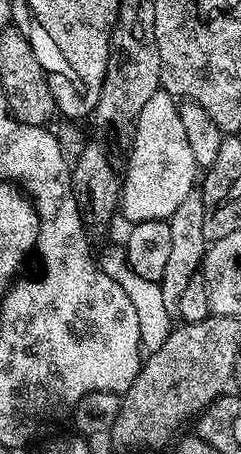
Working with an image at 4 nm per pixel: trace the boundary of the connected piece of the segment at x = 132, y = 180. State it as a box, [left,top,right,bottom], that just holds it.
[119,89,198,224]

